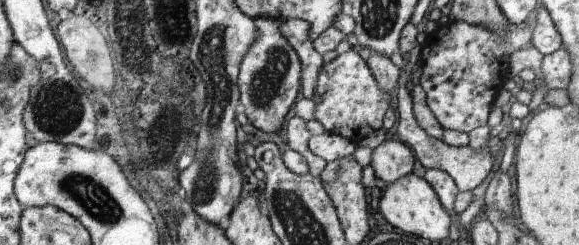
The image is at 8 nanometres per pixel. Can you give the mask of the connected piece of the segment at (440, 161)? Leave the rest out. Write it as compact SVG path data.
M402 84L398 88L398 138L404 144L407 144L415 154L415 158L427 169L445 170L456 181L457 187L462 192L474 190L482 181L492 176L492 170L495 167L493 151L493 141L488 140L484 148L476 150L470 145L463 147L453 147L446 144L442 139L437 139L426 134L417 123L413 113L413 98L408 89Z

